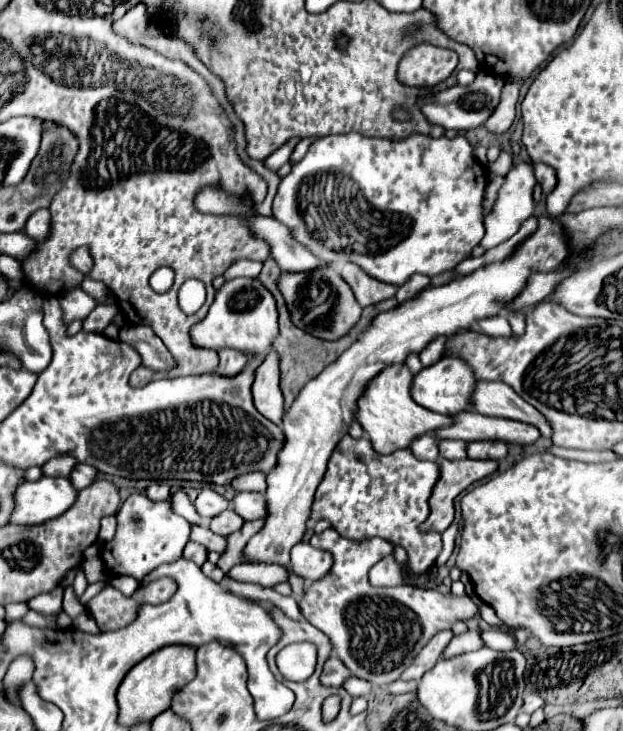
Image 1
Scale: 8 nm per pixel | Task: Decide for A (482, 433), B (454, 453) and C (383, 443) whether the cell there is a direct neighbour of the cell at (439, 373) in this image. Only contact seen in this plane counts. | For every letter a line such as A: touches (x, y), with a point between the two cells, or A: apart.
A: touches (461, 411)
B: apart
C: touches (423, 405)

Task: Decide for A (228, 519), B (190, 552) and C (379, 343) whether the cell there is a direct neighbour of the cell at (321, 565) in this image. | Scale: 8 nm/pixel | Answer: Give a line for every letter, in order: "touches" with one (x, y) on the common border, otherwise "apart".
A: apart
B: apart
C: touches (290, 552)

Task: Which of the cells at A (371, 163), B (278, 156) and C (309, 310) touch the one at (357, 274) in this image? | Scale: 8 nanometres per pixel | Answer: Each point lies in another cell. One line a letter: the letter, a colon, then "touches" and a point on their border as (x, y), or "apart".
A: touches (368, 274)
B: apart
C: touches (351, 288)

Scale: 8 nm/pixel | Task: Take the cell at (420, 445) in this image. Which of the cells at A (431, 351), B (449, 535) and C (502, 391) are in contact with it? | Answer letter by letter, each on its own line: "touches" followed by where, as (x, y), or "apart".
A: apart
B: apart
C: apart

